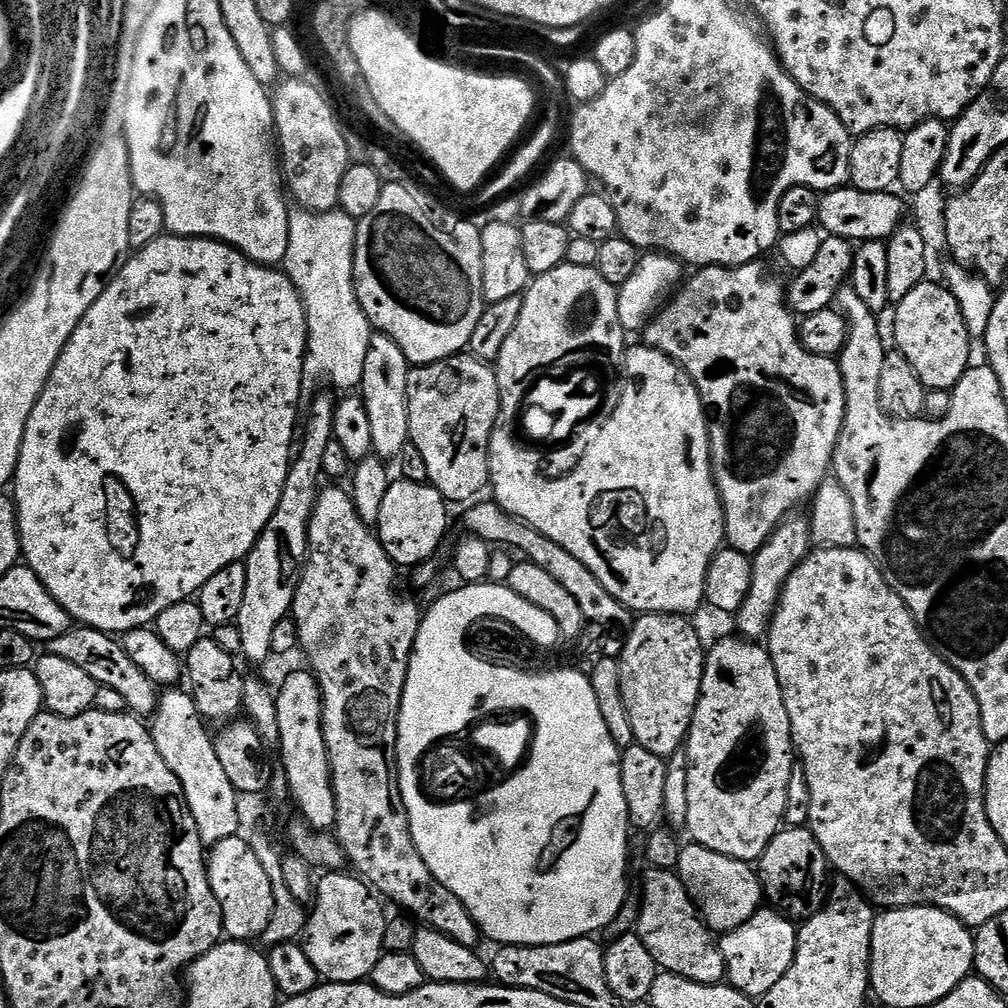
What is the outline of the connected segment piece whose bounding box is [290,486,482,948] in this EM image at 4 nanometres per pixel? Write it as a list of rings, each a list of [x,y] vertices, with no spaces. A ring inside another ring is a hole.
[[[340,486],[332,487],[336,488],[325,487],[321,491],[310,518],[308,561],[304,564],[304,573],[300,575],[290,616],[298,626],[300,648],[308,648],[308,656],[312,659],[310,668],[320,684],[320,698],[324,702],[324,741],[332,767],[336,803],[334,835],[340,843],[339,851],[352,859],[351,867],[381,897],[389,896],[421,925],[454,938],[454,942],[462,946],[476,948],[482,940],[480,927],[466,906],[462,906],[462,902],[454,898],[454,894],[450,894],[450,890],[446,890],[434,874],[430,874],[430,866],[422,862],[422,854],[418,854],[418,846],[414,846],[396,773],[400,703],[418,638],[422,608],[396,589],[398,565],[392,561],[390,554],[386,554],[379,535],[370,525],[362,522],[351,495],[345,489],[343,492]]]

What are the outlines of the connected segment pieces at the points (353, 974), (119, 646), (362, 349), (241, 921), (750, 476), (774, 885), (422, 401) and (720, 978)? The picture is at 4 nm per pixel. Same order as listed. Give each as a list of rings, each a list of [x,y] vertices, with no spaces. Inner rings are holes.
[[[328,870],[316,888],[316,905],[310,908],[302,933],[302,947],[325,981],[334,984],[358,984],[371,977],[378,958],[384,952],[386,923],[381,897],[359,875],[345,870]]]
[[[73,626],[66,634],[47,641],[47,651],[58,658],[66,658],[66,662],[74,662],[94,678],[97,686],[118,690],[122,698],[126,698],[129,709],[137,717],[148,718],[156,711],[158,688],[152,679],[140,669],[138,662],[126,654],[123,643],[115,635],[100,632],[97,628]]]
[[[296,206],[289,211],[288,225],[290,246],[283,267],[304,299],[308,319],[304,375],[309,381],[325,380],[333,389],[359,389],[374,329],[356,293],[357,221],[341,210],[309,212]]]
[[[234,835],[214,845],[207,853],[206,867],[214,898],[218,898],[218,906],[222,906],[225,937],[232,942],[256,942],[266,926],[270,926],[274,914],[274,886],[251,843],[240,839]]]
[[[753,262],[750,264],[739,264],[737,268],[701,268],[693,271],[687,277],[686,283],[665,303],[664,307],[652,317],[652,321],[648,323],[647,328],[642,333],[643,343],[649,348],[656,348],[662,354],[666,354],[676,364],[679,364],[684,369],[684,373],[688,375],[692,381],[696,384],[696,388],[700,392],[700,397],[704,403],[705,409],[708,411],[708,437],[710,438],[710,446],[712,447],[712,477],[716,479],[716,488],[720,492],[720,501],[724,507],[724,539],[727,547],[738,550],[742,554],[753,557],[758,550],[762,550],[764,543],[770,539],[776,532],[776,529],[788,519],[789,516],[793,515],[797,511],[796,508],[799,504],[807,505],[809,501],[815,497],[816,492],[820,489],[821,484],[825,480],[829,479],[830,473],[832,472],[832,459],[834,458],[834,450],[838,446],[838,438],[840,437],[840,431],[844,425],[844,411],[846,410],[846,394],[844,393],[844,379],[840,373],[840,365],[833,357],[830,356],[815,356],[810,354],[804,349],[803,344],[800,343],[800,334],[798,331],[798,320],[794,315],[791,308],[788,307],[786,299],[786,288],[782,283],[779,284],[766,269],[763,268],[763,263]]]
[[[781,827],[766,846],[758,861],[762,896],[776,911],[793,922],[803,922],[818,914],[829,903],[828,872],[830,865],[812,829]]]
[[[471,354],[413,367],[408,373],[408,409],[410,444],[426,462],[428,483],[449,502],[475,501],[479,497],[476,495],[490,484],[488,447],[500,420],[495,367]]]
[[[649,867],[643,873],[642,899],[640,901],[640,917],[634,932],[653,956],[653,961],[665,972],[673,972],[682,978],[690,978],[690,982],[699,984],[722,984],[726,980],[726,966],[720,953],[720,945],[711,928],[704,923],[692,895],[680,880],[679,875],[671,868]]]

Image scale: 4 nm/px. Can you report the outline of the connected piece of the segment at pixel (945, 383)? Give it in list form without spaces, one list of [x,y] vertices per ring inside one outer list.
[[[927,282],[914,286],[900,304],[895,305],[896,311],[896,344],[895,347],[906,357],[924,387],[934,388],[956,387],[962,374],[970,366],[968,360],[972,356],[974,340],[968,335],[962,310],[952,292],[944,284]]]

